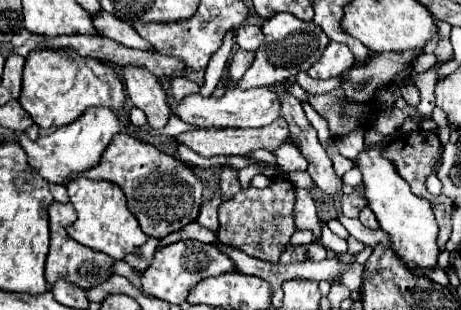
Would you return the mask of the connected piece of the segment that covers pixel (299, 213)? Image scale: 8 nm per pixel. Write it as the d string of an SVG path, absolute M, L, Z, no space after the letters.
M297 188L297 200L293 206L293 218L295 218L295 226L297 230L311 230L315 238L319 238L321 228L319 228L319 216L315 210L315 202L309 196L307 190Z

